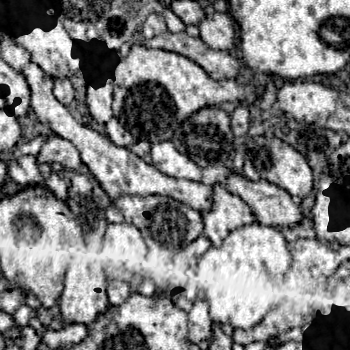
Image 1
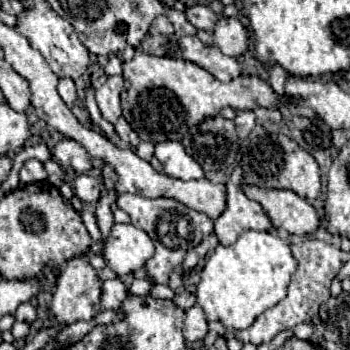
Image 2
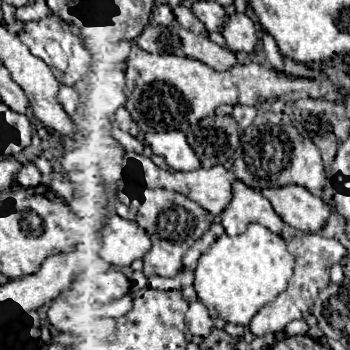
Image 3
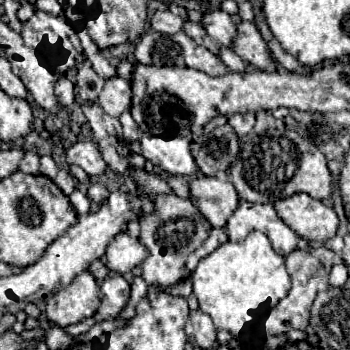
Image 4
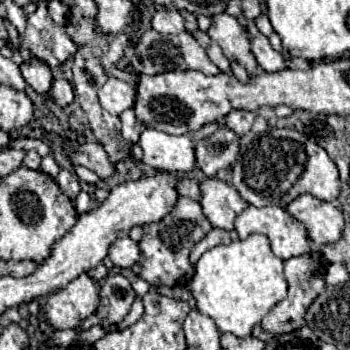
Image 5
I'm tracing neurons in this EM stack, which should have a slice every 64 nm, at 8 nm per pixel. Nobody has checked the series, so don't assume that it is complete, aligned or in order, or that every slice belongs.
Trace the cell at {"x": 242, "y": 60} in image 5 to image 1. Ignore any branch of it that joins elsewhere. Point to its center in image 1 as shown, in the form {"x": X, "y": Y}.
{"x": 191, "y": 12}

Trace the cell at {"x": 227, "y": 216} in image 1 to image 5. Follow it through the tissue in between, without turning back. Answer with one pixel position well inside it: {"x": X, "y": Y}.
{"x": 287, "y": 237}

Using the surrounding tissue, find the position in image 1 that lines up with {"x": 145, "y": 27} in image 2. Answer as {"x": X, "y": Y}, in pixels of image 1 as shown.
{"x": 140, "y": 25}

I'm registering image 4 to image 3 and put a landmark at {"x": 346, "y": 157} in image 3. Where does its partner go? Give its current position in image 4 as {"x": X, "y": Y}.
{"x": 346, "y": 164}

